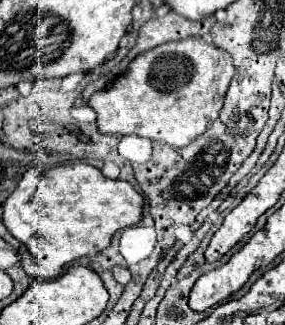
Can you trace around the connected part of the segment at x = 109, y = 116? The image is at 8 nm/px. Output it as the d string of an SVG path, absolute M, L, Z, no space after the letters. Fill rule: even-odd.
M203 39L173 41L137 55L137 59L129 63L129 69L119 75L107 89L93 93L87 105L97 113L97 127L103 135L139 135L173 147L185 147L207 131L207 123L217 119L233 75L233 59L219 47L207 45Z

